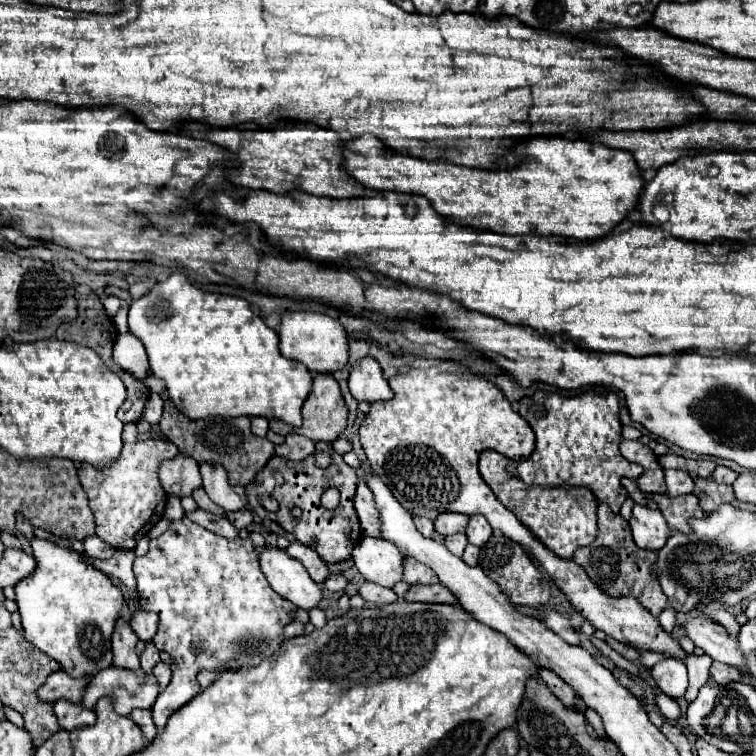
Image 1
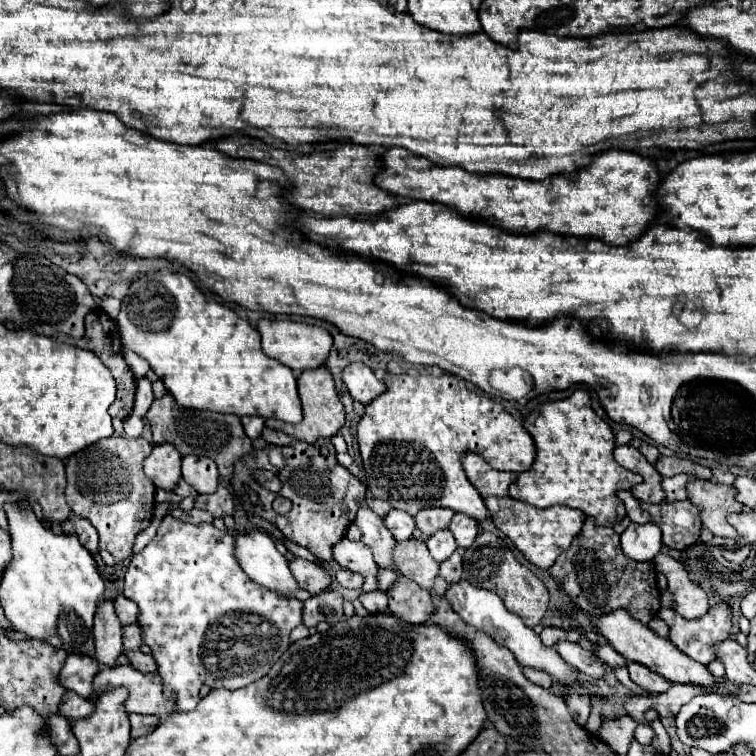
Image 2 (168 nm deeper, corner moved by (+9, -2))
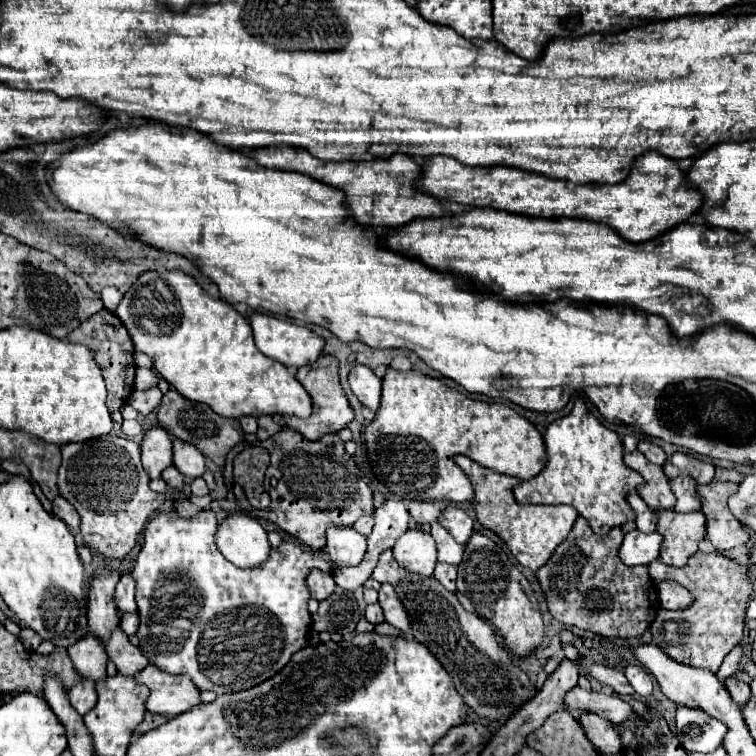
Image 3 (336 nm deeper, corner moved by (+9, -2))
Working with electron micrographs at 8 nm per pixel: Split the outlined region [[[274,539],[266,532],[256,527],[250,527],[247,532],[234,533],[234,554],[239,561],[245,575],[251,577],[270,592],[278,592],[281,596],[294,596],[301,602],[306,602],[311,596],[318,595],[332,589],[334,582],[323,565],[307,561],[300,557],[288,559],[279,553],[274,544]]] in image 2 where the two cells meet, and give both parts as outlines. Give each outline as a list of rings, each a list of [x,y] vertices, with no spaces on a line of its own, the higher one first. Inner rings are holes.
[[[250,527],[247,532],[234,533],[236,560],[239,561],[245,575],[251,577],[254,583],[258,583],[258,585],[268,589],[270,592],[278,592],[281,596],[294,596],[301,602],[306,602],[311,597],[310,593],[298,586],[298,582],[290,571],[288,557],[279,553],[274,541],[266,532],[256,527]]]
[[[295,557],[289,561],[290,571],[301,589],[305,589],[310,596],[318,595],[332,589],[334,582],[323,565]]]

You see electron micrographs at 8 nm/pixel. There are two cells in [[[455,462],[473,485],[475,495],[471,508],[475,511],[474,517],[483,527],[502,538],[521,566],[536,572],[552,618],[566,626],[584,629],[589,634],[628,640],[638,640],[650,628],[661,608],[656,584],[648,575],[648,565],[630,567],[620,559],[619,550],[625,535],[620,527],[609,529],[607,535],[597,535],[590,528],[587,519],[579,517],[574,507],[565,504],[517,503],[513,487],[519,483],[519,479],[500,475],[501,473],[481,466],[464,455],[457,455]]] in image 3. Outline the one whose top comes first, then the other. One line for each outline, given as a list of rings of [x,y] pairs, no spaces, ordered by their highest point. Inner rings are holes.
[[[457,455],[455,462],[473,485],[475,495],[471,508],[475,511],[474,517],[477,521],[483,527],[498,534],[524,568],[538,571],[540,567],[546,565],[558,545],[570,534],[574,522],[578,519],[578,511],[565,504],[517,503],[513,495],[513,487],[519,483],[519,479],[500,475],[501,473],[481,466],[464,455]]]
[[[578,516],[568,537],[558,545],[546,565],[535,571],[552,618],[566,626],[584,629],[589,634],[628,640],[638,640],[650,628],[661,608],[656,584],[648,575],[648,565],[630,567],[620,559],[619,550],[624,535],[620,527],[609,529],[607,535],[597,535],[590,528],[587,519]]]

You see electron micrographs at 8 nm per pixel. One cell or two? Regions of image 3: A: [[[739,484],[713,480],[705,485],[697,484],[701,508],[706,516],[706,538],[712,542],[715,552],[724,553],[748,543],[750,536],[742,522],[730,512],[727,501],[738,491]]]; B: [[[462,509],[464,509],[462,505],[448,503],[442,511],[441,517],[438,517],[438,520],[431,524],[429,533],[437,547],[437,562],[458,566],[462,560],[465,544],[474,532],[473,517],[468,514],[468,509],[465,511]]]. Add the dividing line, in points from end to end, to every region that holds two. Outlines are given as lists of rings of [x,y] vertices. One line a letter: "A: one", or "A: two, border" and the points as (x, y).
A: one
B: two, border (437, 522), (458, 542), (464, 545)

